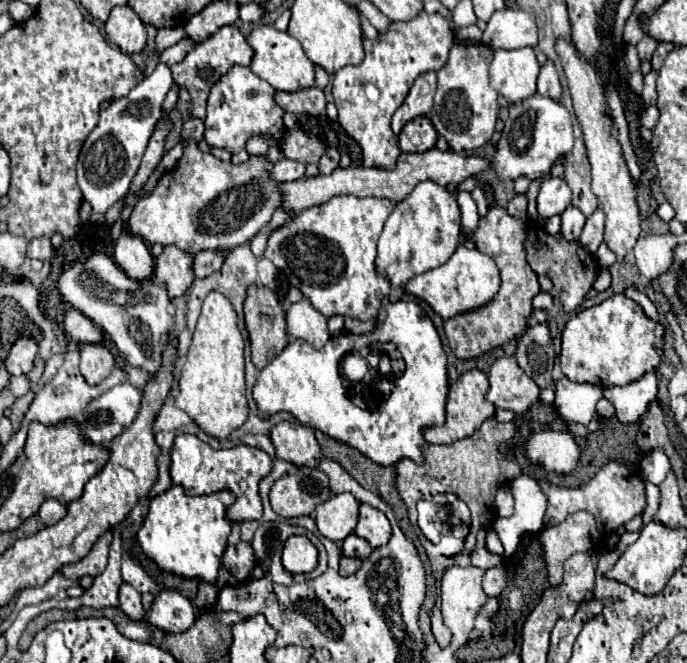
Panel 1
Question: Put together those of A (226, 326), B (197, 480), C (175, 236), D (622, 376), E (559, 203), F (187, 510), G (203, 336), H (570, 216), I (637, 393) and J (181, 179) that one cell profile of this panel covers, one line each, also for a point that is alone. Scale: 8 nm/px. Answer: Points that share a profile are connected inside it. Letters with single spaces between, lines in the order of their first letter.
A G
B
C J
D
E
F
H
I

